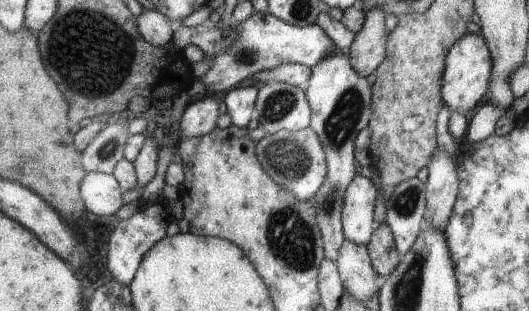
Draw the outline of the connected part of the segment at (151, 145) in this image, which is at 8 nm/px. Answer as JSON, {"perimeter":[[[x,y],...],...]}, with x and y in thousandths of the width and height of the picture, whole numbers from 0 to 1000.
{"perimeter":[[[278,441],[265,476],[265,486],[257,495],[251,518],[251,540],[259,576],[257,598],[250,611],[238,611],[229,627],[233,656],[246,646],[263,643],[268,608],[291,569],[295,550],[297,492],[302,473],[299,460],[287,444]]]}

